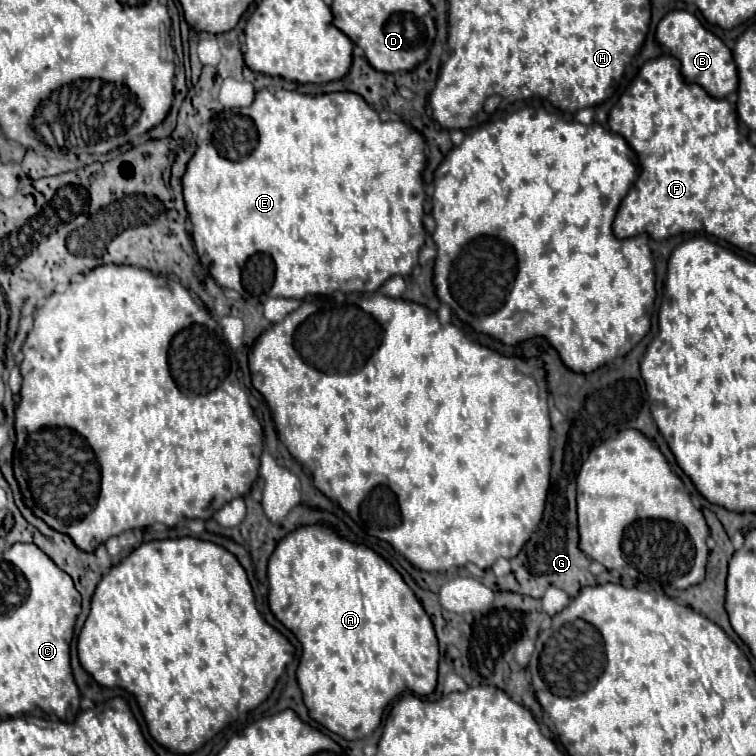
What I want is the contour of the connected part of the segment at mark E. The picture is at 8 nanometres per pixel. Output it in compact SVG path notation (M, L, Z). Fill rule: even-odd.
M260 90L254 98L254 102L248 106L248 108L240 108L240 110L232 110L232 116L230 116L230 110L224 110L220 112L218 116L212 118L210 126L208 126L208 136L198 144L198 150L194 152L194 156L190 158L188 166L186 166L186 172L184 172L184 180L182 180L182 188L184 188L184 204L188 208L188 218L192 222L192 240L194 240L194 248L196 248L196 254L198 254L198 260L200 264L210 272L210 276L222 286L222 288L230 288L234 292L238 292L246 302L266 302L268 298L294 298L294 300L302 300L306 296L314 296L314 294L322 294L322 296L330 296L334 292L340 292L342 290L342 284L344 284L344 292L360 292L360 294L372 294L376 292L388 278L392 276L408 276L412 266L418 262L418 252L424 244L424 226L422 226L422 216L424 216L424 188L422 188L422 180L420 180L420 170L424 168L424 138L414 130L410 128L408 124L404 124L402 120L394 120L394 122L380 122L378 118L378 112L368 106L364 102L362 96L354 94L354 92L332 92L332 94L322 94L322 96L306 96L306 94L300 94L300 92L288 92L288 90L276 90L276 94L268 92L268 90Z

